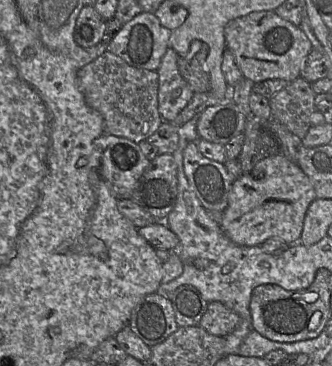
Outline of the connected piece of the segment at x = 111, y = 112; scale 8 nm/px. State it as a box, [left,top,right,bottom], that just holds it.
[77,51,162,143]

